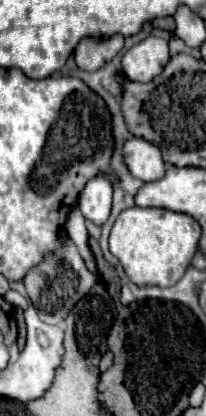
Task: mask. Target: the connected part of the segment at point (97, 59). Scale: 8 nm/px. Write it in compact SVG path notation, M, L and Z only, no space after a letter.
M112 36L104 42L96 42L94 38L84 38L74 52L76 66L88 72L98 70L106 62L110 62L122 50L122 46L124 46L124 36Z

